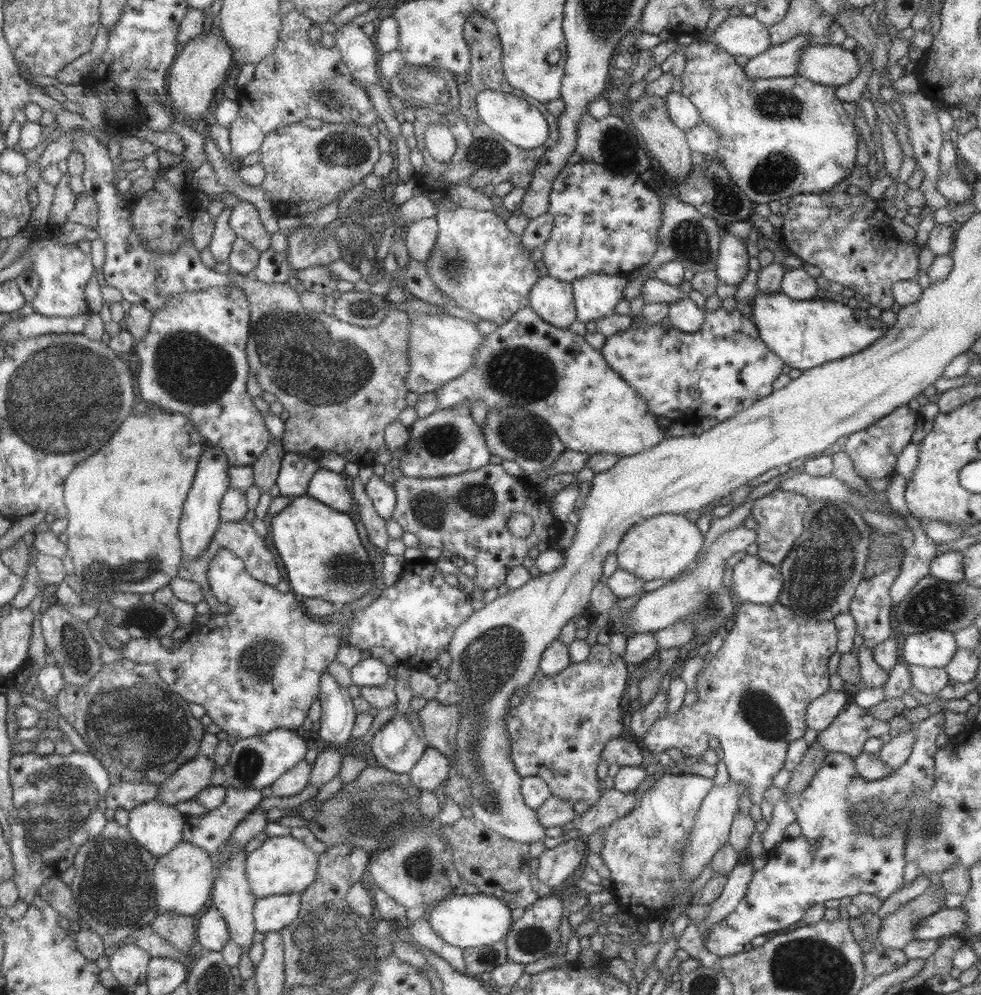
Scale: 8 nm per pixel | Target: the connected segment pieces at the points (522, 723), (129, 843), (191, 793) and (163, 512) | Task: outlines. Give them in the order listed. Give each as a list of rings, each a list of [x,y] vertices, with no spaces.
[[[595,643],[590,647],[589,654],[585,660],[581,662],[570,662],[561,672],[553,674],[553,676],[545,676],[540,669],[535,672],[533,678],[529,680],[526,684],[527,694],[521,700],[513,703],[510,708],[507,708],[507,714],[505,714],[505,731],[507,731],[507,742],[509,742],[509,751],[511,751],[511,763],[515,767],[515,771],[520,777],[524,776],[538,776],[547,784],[551,794],[557,796],[566,802],[571,804],[582,801],[588,808],[595,805],[595,802],[600,797],[599,794],[599,780],[597,779],[597,774],[595,773],[595,768],[597,768],[597,762],[599,762],[600,752],[603,750],[603,745],[609,739],[619,737],[619,735],[627,734],[626,731],[626,720],[624,716],[619,714],[619,700],[621,696],[626,692],[626,687],[629,684],[627,681],[629,679],[629,673],[631,668],[628,667],[621,658],[615,653],[610,652],[609,646],[605,644]]]
[[[115,821],[106,822],[103,831],[95,839],[87,840],[87,842],[77,850],[74,860],[72,861],[72,866],[75,868],[75,877],[70,883],[69,888],[73,900],[75,900],[75,904],[77,904],[77,913],[79,913],[78,925],[80,928],[87,928],[97,933],[101,938],[105,956],[110,956],[117,948],[125,944],[125,942],[128,942],[137,929],[143,929],[153,923],[154,918],[157,915],[157,904],[155,904],[153,893],[153,868],[156,864],[156,860],[157,858],[155,856],[152,856],[149,852],[146,852],[135,843],[135,840],[128,834],[125,826],[120,826]]]
[[[197,754],[179,766],[169,778],[160,782],[155,800],[171,807],[179,802],[192,800],[201,789],[211,784],[213,771],[214,760]]]
[[[144,401],[134,404],[133,412],[123,420],[123,424],[119,424],[119,428],[115,430],[113,438],[99,450],[94,452],[86,460],[79,462],[75,469],[65,478],[63,483],[63,502],[66,506],[66,546],[68,554],[74,568],[74,576],[81,582],[81,590],[87,591],[100,601],[104,601],[111,593],[130,592],[135,594],[154,593],[155,590],[168,585],[171,579],[177,575],[179,566],[181,565],[181,544],[178,535],[179,519],[182,515],[182,506],[189,492],[191,482],[193,481],[196,467],[206,444],[203,438],[197,432],[194,424],[183,415],[173,412],[165,412],[158,408],[155,404]]]

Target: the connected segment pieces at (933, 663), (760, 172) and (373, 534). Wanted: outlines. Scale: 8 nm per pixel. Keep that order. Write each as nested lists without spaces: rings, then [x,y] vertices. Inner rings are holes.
[[[931,629],[907,635],[901,658],[908,665],[941,668],[949,663],[955,651],[955,637],[951,631]]]
[[[711,40],[693,41],[684,46],[685,66],[679,76],[681,94],[691,101],[700,123],[719,135],[713,157],[727,170],[731,180],[755,205],[792,197],[796,194],[822,193],[839,184],[853,171],[857,135],[851,121],[835,96],[837,86],[815,84],[801,75],[750,79],[735,58]]]
[[[353,478],[352,481],[352,498],[355,499],[359,520],[362,522],[368,540],[377,548],[384,549],[387,546],[387,532],[385,531],[385,519],[379,517],[371,505],[371,500],[364,491],[364,485]]]

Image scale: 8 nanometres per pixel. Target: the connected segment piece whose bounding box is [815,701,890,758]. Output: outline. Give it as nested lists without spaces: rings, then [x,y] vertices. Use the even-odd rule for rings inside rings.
[[[853,701],[848,702],[843,710],[831,721],[831,724],[816,735],[816,742],[825,752],[843,752],[851,758],[863,753],[863,742],[874,736],[890,733],[888,725],[869,724],[865,728],[865,708],[860,708]],[[877,726],[877,728],[875,728]]]

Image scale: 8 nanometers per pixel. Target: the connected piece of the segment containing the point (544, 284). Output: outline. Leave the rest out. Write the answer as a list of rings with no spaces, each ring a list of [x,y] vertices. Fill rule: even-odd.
[[[549,275],[535,281],[529,291],[528,306],[540,320],[556,328],[567,329],[577,318],[571,284]]]

